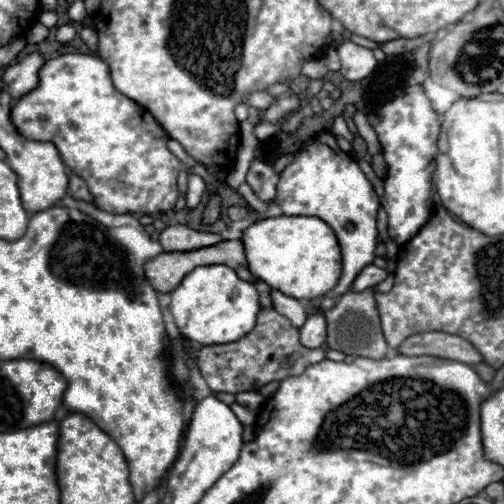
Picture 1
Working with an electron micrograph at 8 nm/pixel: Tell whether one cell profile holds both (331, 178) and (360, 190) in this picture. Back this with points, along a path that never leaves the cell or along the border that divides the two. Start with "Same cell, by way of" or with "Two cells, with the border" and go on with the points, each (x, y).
Same cell, by way of (361, 188)

